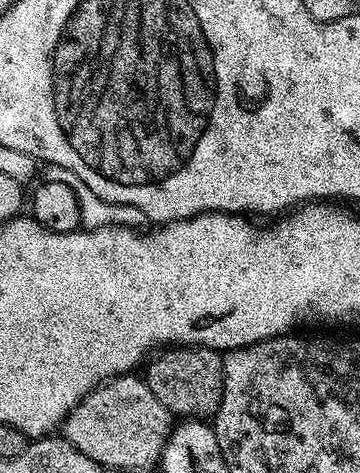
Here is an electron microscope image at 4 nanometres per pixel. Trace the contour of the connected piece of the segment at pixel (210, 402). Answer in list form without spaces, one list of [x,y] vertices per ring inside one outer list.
[[[209,347],[160,349],[147,360],[142,378],[148,384],[150,393],[154,393],[154,397],[158,397],[158,401],[162,401],[173,416],[208,421],[222,405],[224,355]]]

